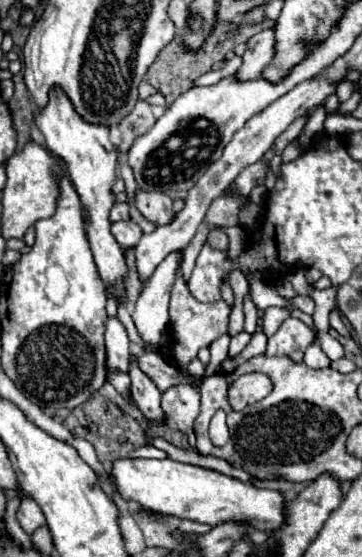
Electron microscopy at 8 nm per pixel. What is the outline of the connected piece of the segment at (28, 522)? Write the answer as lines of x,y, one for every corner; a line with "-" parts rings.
23,497
21,507
17,511
17,519
19,519
19,523
27,535
33,535
33,531
37,527
45,525
45,515
43,515
41,507
31,497

